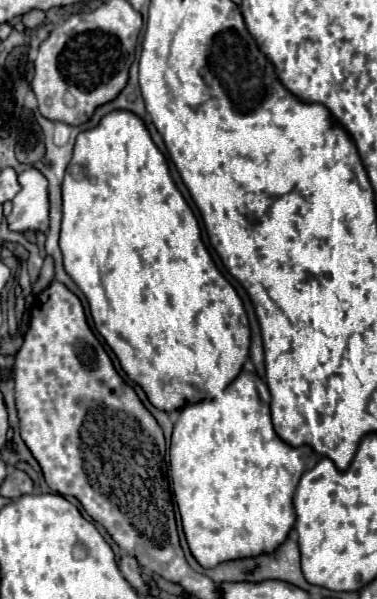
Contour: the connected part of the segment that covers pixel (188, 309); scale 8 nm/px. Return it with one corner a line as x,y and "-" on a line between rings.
121,109
111,111
111,113
103,115
103,119
95,127
85,129
77,135
73,159
67,165
65,179
63,179
63,223
61,223
59,245
63,251
65,271
75,281
75,285
85,293
97,331
103,335
107,345
117,355
121,369
145,389
149,401
157,409
175,411
175,409
183,407
187,401
207,399
207,397
211,397
213,389
227,387
239,375
243,363
247,361
249,341
251,341
249,321
247,321
243,303
241,303
237,291
233,289
233,285
215,267
215,263
213,263
213,259
211,259
211,255
209,255
209,251
201,239
199,223
197,223
191,207
187,205
187,201
183,199
183,195
179,193
179,189
175,187
175,183
171,179
165,155
157,149
157,145
153,143
151,135
149,135
145,121
137,113
121,111

